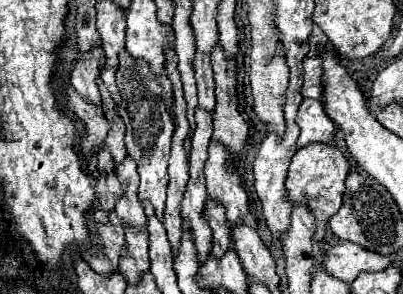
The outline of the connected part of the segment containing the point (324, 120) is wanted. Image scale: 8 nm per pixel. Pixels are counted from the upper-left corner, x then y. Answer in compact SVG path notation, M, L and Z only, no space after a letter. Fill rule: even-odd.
M316 99L302 101L296 115L296 123L300 125L300 137L296 141L298 149L310 143L330 143L336 133L334 123L326 117L322 109L322 101L316 101Z

